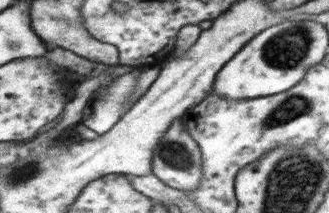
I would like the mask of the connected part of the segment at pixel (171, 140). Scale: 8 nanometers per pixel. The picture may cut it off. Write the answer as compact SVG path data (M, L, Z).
M173 119L165 137L152 151L152 175L183 192L197 189L203 175L199 146L187 127L182 119Z

